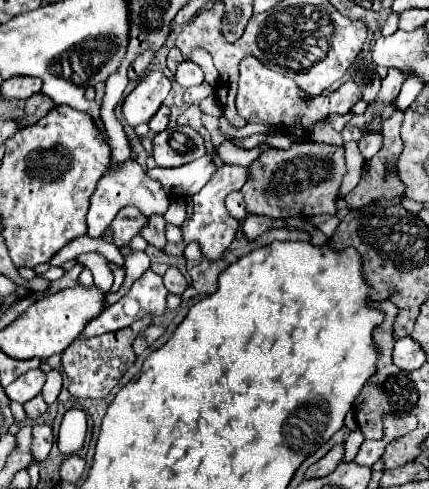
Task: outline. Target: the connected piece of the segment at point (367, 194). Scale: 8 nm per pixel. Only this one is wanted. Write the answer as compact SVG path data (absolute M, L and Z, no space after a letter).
M395 110L389 118L383 120L383 146L381 150L367 162L367 174L361 178L361 182L345 196L345 202L349 208L361 208L365 204L377 202L377 200L393 200L393 198L403 198L405 196L405 184L401 182L397 174L397 160L403 150L403 142L399 138L399 128L403 122L403 112Z

